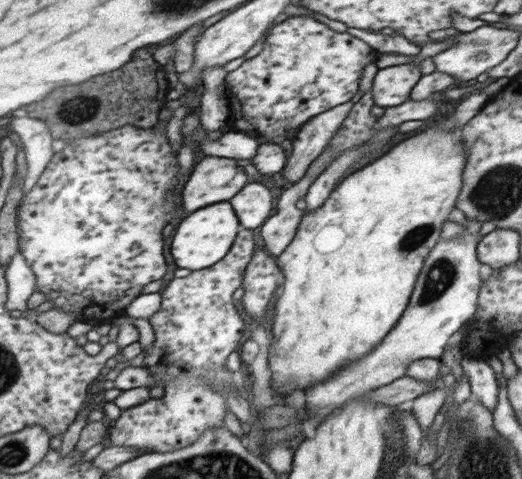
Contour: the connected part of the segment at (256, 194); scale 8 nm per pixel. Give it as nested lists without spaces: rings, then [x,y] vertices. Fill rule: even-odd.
[[[251,182],[240,189],[229,203],[233,205],[239,223],[245,229],[257,229],[270,217],[273,209],[273,195],[267,186],[260,182]]]

